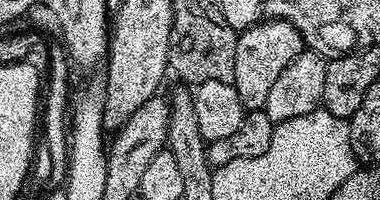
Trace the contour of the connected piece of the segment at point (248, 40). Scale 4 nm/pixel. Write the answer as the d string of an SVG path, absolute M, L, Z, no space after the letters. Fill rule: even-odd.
M270 19L258 21L248 29L240 30L237 46L235 47L235 79L233 86L239 99L245 104L246 110L264 109L267 95L275 79L303 51L303 38L301 32L290 21Z

